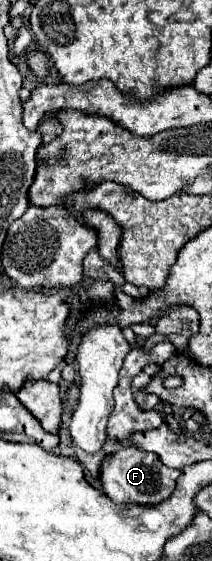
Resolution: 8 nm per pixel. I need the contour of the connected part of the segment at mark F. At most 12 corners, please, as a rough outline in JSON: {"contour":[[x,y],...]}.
{"contour":[[121,448],[101,464],[115,504],[159,504],[181,470],[159,456]]}

